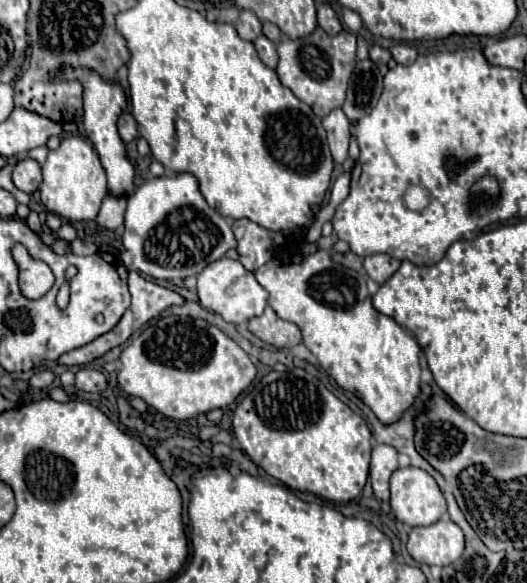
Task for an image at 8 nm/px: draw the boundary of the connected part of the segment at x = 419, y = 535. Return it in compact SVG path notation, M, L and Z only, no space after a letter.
M439 520L431 526L413 528L407 540L407 552L419 564L447 566L463 554L463 532L451 520Z

